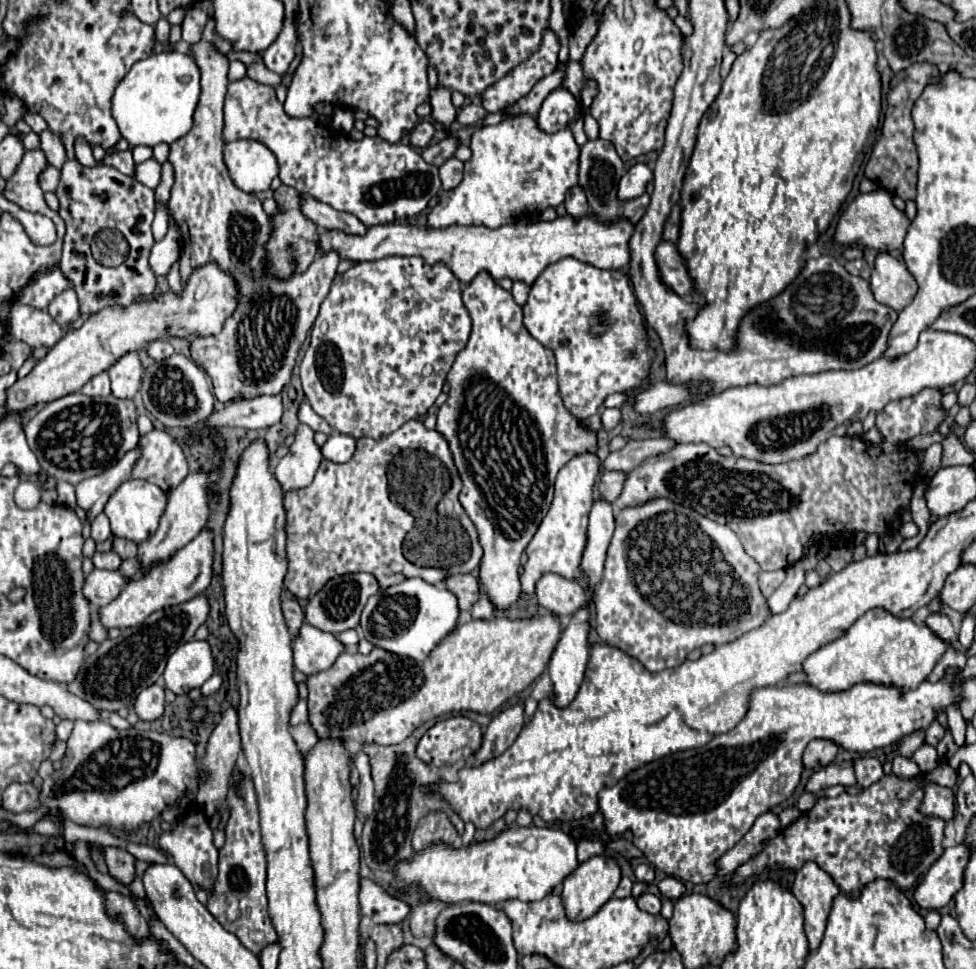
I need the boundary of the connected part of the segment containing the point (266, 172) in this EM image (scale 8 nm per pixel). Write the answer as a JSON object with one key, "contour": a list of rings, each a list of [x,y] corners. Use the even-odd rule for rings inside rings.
{"contour":[[[234,140],[224,144],[224,162],[234,184],[248,194],[268,190],[278,176],[276,156],[256,140]]]}

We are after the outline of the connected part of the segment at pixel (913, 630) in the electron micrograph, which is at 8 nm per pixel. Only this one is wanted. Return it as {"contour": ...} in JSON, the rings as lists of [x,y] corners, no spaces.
{"contour":[[[882,608],[866,612],[842,638],[822,646],[804,660],[808,684],[820,692],[844,692],[854,684],[898,684],[898,688],[916,688],[932,672],[938,658],[948,648],[928,626],[916,626],[912,620],[898,620]]]}

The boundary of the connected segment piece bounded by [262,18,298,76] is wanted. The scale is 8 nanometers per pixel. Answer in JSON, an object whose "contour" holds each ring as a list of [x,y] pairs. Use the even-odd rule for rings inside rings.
{"contour":[[[286,18],[280,36],[274,40],[274,44],[270,44],[270,48],[264,50],[262,58],[266,68],[284,76],[296,56],[296,46],[298,46],[298,32],[294,18]]]}

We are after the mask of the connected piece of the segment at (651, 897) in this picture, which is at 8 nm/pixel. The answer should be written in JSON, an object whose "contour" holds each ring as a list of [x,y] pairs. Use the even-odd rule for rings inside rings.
{"contour":[[[644,892],[638,900],[638,908],[648,912],[648,914],[660,914],[660,898],[652,892]]]}

